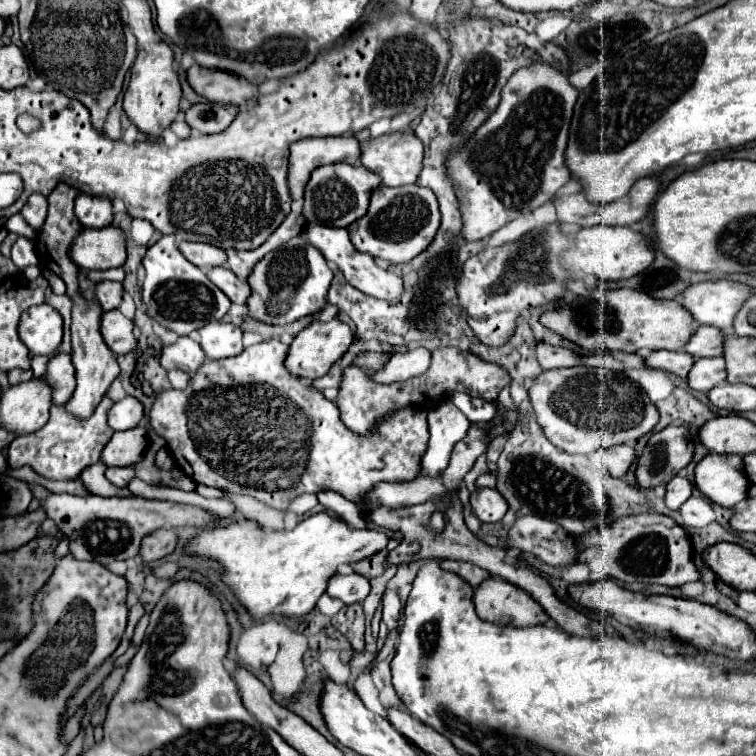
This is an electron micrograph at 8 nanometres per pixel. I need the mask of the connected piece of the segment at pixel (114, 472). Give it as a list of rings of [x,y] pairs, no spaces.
[[[108,468],[106,470],[106,478],[118,486],[118,488],[124,488],[132,478],[134,478],[134,470],[132,468]]]

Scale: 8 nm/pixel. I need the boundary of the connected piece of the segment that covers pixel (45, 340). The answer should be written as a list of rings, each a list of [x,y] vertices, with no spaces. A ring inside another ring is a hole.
[[[48,304],[32,306],[20,318],[18,336],[32,356],[50,356],[62,342],[62,316]]]

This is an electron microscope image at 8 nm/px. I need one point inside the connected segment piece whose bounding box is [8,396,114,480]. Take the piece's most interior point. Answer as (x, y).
(64, 447)

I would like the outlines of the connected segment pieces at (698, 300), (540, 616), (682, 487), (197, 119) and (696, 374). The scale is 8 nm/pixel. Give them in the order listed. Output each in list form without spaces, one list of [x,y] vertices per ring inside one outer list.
[[[716,280],[716,282],[698,282],[690,284],[684,294],[680,294],[680,304],[690,312],[696,324],[706,324],[720,328],[724,332],[732,332],[732,320],[744,300],[750,296],[746,284],[732,280]]]
[[[496,576],[484,580],[484,584],[474,590],[472,598],[476,614],[486,622],[532,626],[550,620],[544,608],[532,596],[528,596],[528,592]]]
[[[674,476],[668,484],[666,484],[666,506],[670,510],[680,510],[680,506],[690,498],[692,494],[692,484],[684,478],[684,476]]]
[[[198,102],[186,110],[186,122],[198,134],[218,134],[226,130],[232,120],[234,114],[230,114],[226,106],[214,102]]]
[[[696,358],[692,364],[692,372],[688,374],[688,386],[692,390],[708,392],[710,388],[722,384],[726,380],[724,360],[718,358]]]

